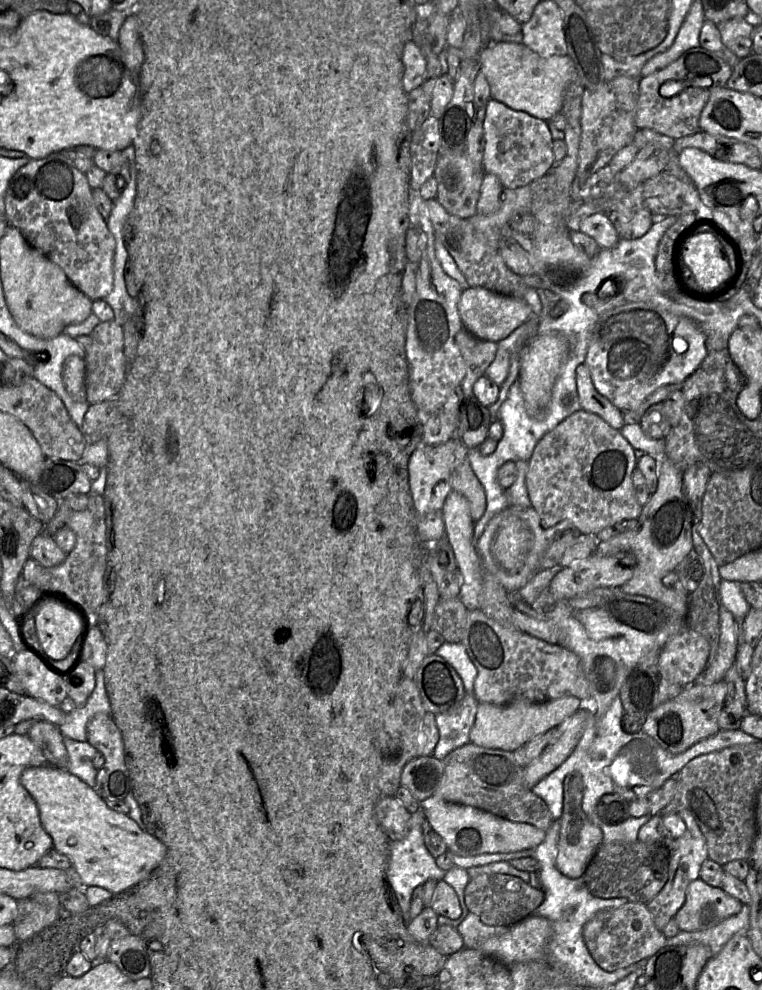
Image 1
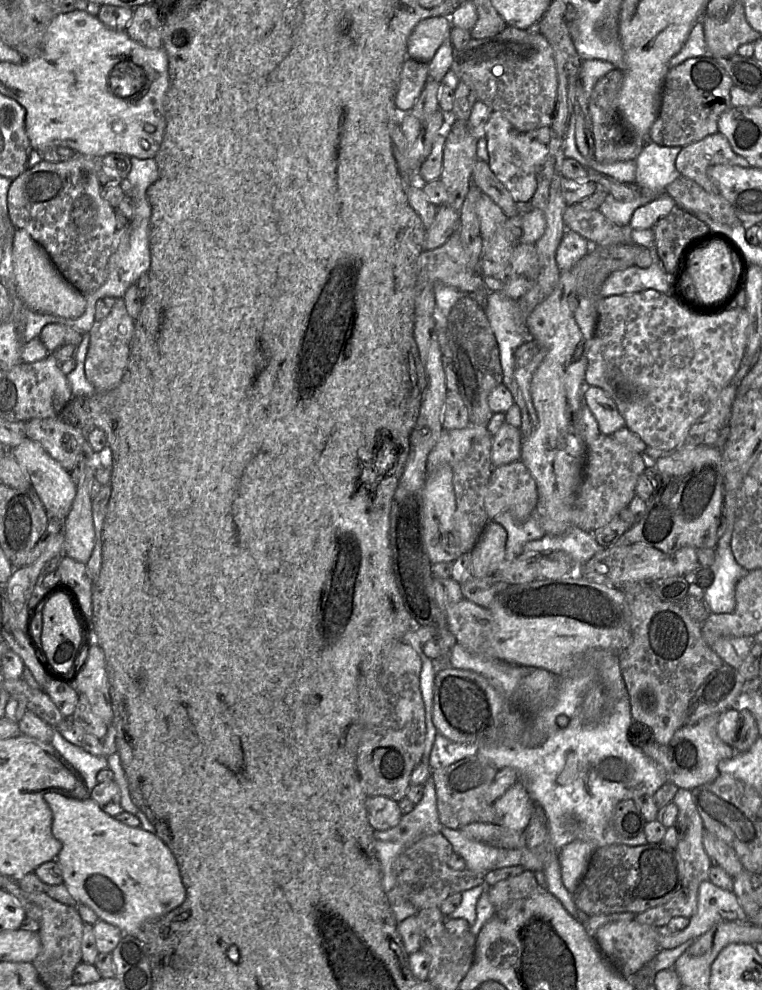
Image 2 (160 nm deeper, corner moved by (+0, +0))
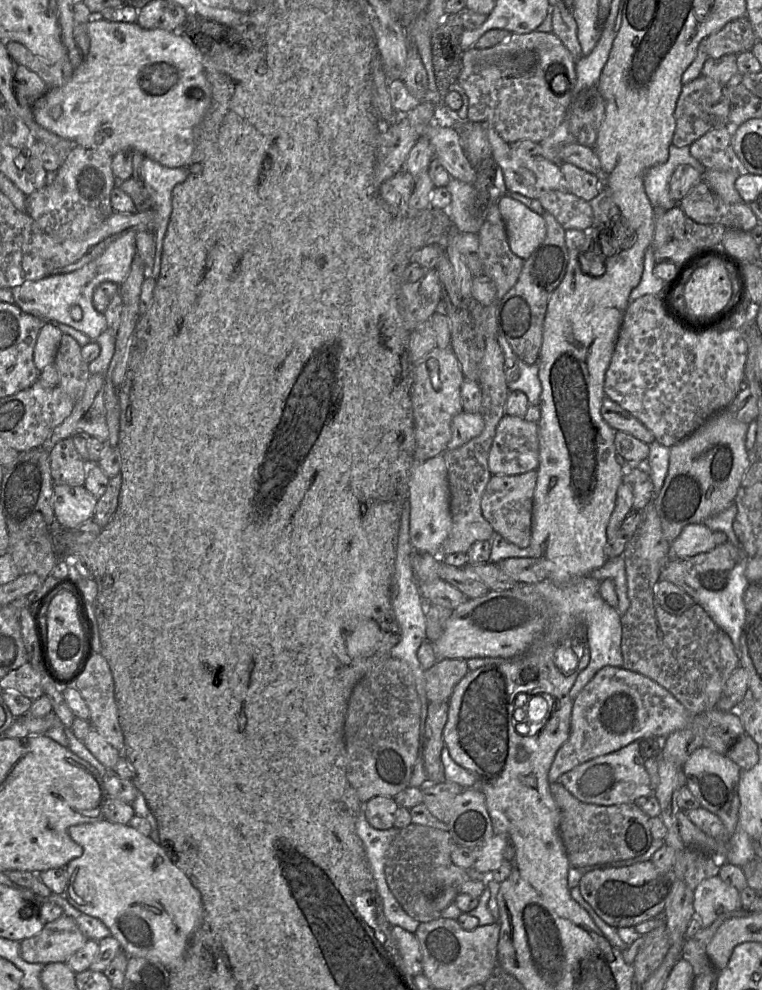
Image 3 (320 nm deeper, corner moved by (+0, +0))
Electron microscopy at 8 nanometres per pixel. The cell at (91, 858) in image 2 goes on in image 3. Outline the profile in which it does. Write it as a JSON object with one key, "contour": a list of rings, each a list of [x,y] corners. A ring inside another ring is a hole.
{"contour":[[[106,819],[95,823],[73,825],[68,829],[69,836],[83,848],[83,854],[71,860],[65,867],[66,888],[63,895],[77,910],[101,920],[121,945],[122,951],[129,957],[143,957],[161,962],[168,970],[177,968],[184,957],[190,938],[203,922],[204,910],[199,890],[195,888],[186,874],[167,856],[163,847],[151,837],[141,834],[130,825],[112,823]]]}

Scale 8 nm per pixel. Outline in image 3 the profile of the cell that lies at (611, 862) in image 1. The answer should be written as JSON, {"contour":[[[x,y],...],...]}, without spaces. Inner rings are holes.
{"contour":[[[651,860],[635,863],[630,866],[607,866],[583,873],[578,888],[584,900],[594,912],[608,925],[615,928],[635,927],[648,921],[665,910],[669,894],[674,882],[673,870],[664,871],[654,866]]]}

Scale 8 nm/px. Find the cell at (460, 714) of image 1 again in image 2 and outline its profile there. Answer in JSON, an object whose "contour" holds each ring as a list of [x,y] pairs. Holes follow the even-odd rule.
{"contour":[[[437,733],[429,758],[429,766],[432,770],[442,769],[463,758],[476,755],[477,751],[477,744],[457,743]]]}

